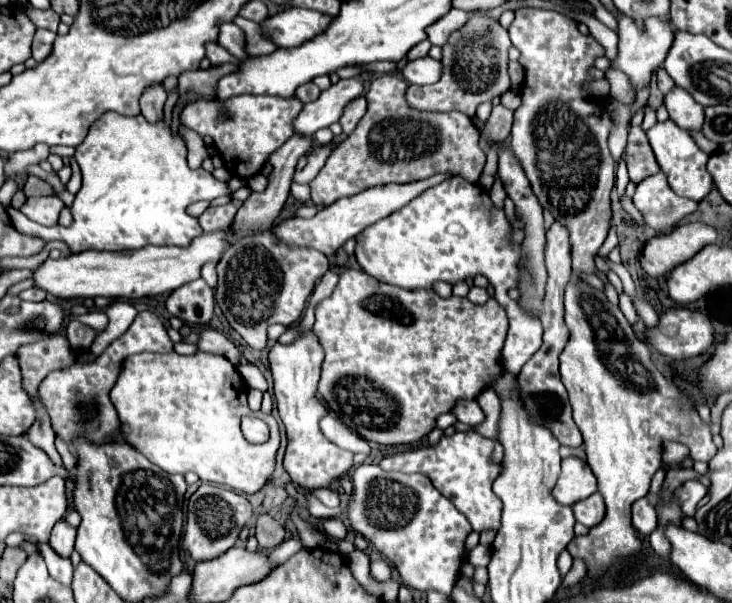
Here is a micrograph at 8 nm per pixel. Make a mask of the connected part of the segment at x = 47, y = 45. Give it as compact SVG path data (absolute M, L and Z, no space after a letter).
M38 29L34 35L34 43L32 43L32 57L40 63L42 59L46 59L46 55L52 51L52 43L56 39L56 33L46 31L46 29Z

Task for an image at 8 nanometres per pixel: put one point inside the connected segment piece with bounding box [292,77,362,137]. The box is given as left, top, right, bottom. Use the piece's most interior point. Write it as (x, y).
(326, 109)

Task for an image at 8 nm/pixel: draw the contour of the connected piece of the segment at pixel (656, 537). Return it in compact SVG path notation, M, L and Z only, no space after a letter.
M658 527L658 529L650 535L650 545L652 545L652 549L656 551L656 555L660 555L660 557L664 557L664 559L670 555L670 543L668 543L668 539L664 537L662 527Z

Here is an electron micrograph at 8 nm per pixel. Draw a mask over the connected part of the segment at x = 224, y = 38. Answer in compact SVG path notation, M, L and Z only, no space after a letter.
M222 23L220 25L220 35L218 35L218 43L228 49L234 57L246 57L248 53L244 51L244 33L242 29L238 29L234 23Z

